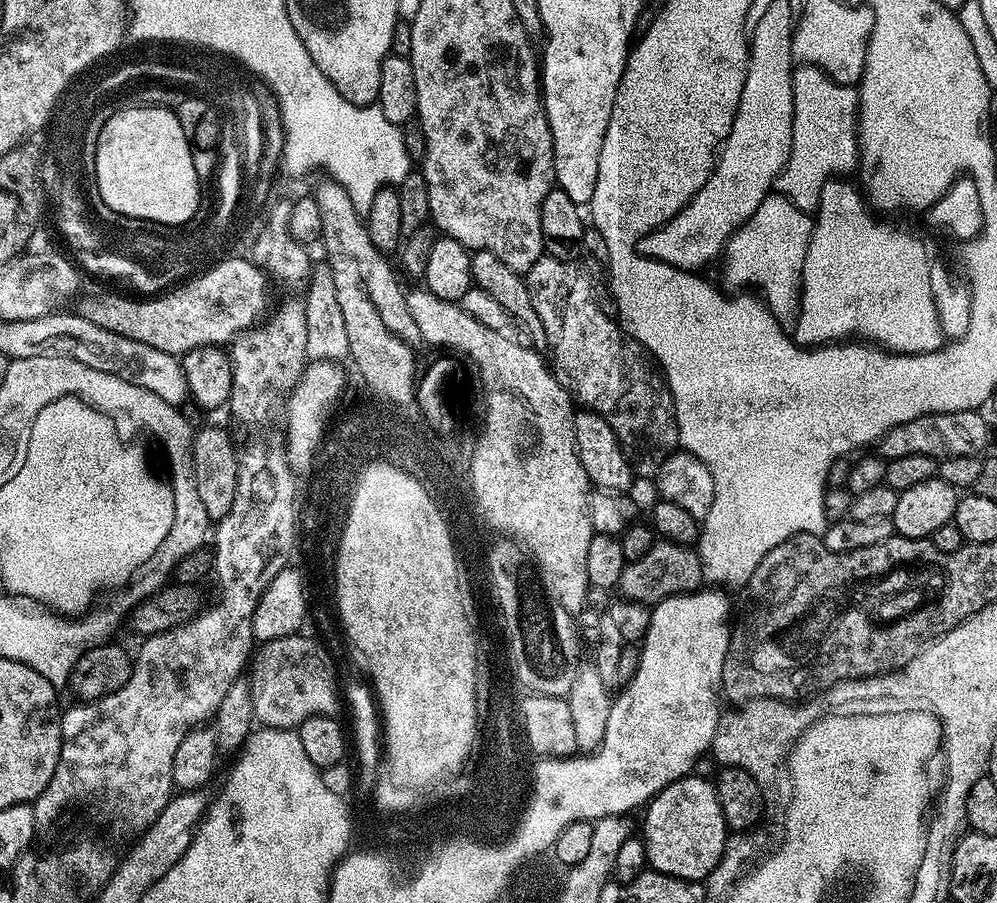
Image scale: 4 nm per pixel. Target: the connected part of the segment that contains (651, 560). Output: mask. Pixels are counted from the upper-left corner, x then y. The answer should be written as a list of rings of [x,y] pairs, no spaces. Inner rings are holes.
[[[657,539],[650,550],[638,561],[630,561],[622,570],[618,592],[625,601],[647,606],[661,604],[671,596],[686,596],[705,583],[699,551],[686,544],[672,544],[669,540]]]

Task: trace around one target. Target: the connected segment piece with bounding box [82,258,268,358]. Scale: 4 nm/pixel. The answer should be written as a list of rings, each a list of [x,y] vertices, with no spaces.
[[[224,258],[163,294],[140,298],[144,300],[131,300],[128,296],[104,296],[82,308],[82,314],[98,326],[114,330],[114,334],[146,342],[154,346],[154,350],[162,350],[179,358],[198,346],[227,345],[240,333],[253,327],[261,319],[260,311],[268,296],[264,280],[265,273],[251,259]]]

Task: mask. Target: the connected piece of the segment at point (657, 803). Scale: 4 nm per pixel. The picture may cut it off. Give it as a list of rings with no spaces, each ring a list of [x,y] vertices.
[[[696,775],[675,780],[648,801],[642,839],[648,864],[655,871],[674,878],[704,882],[716,872],[723,858],[730,829],[724,822],[715,783]]]

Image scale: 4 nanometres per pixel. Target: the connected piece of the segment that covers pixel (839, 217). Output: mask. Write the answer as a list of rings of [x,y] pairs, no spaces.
[[[844,178],[828,180],[822,186],[820,204],[814,211],[812,237],[806,250],[801,312],[794,331],[796,343],[824,346],[827,340],[844,342],[849,338],[859,338],[892,354],[921,356],[937,352],[946,337],[940,329],[934,294],[930,290],[934,264],[928,261],[923,242],[908,232],[895,232],[890,225],[875,220],[861,189],[855,183],[847,182]]]

